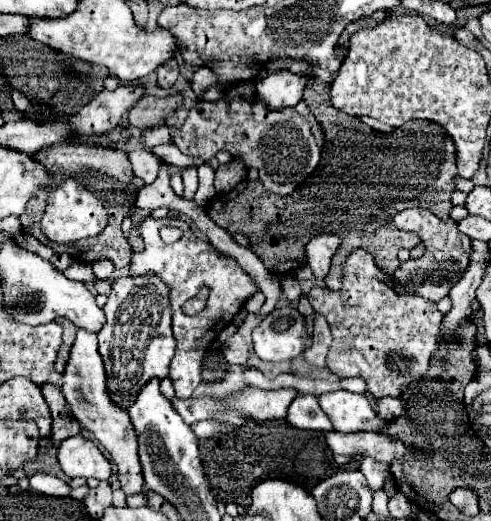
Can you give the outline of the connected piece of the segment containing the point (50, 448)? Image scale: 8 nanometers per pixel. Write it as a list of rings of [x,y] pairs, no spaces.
[[[42,439],[38,443],[38,455],[30,459],[30,463],[24,463],[24,471],[34,475],[36,471],[50,473],[60,477],[62,481],[70,481],[70,477],[60,469],[60,463],[56,461],[56,445],[50,439]]]

